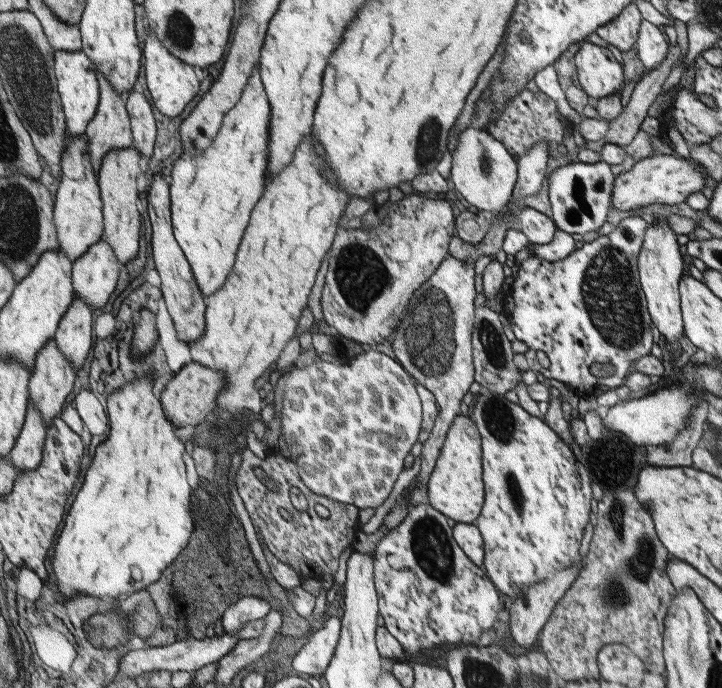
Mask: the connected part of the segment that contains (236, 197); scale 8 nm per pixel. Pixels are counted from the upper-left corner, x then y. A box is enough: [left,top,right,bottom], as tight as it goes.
[169,66,270,294]

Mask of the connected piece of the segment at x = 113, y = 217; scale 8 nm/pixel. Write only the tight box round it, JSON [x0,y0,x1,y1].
[100,147,140,264]

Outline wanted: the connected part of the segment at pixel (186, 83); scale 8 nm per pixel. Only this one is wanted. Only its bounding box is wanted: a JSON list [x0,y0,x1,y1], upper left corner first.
[145,32,200,116]

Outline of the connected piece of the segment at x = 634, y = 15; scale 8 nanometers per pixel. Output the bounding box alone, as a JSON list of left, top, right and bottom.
[597,4,642,52]

